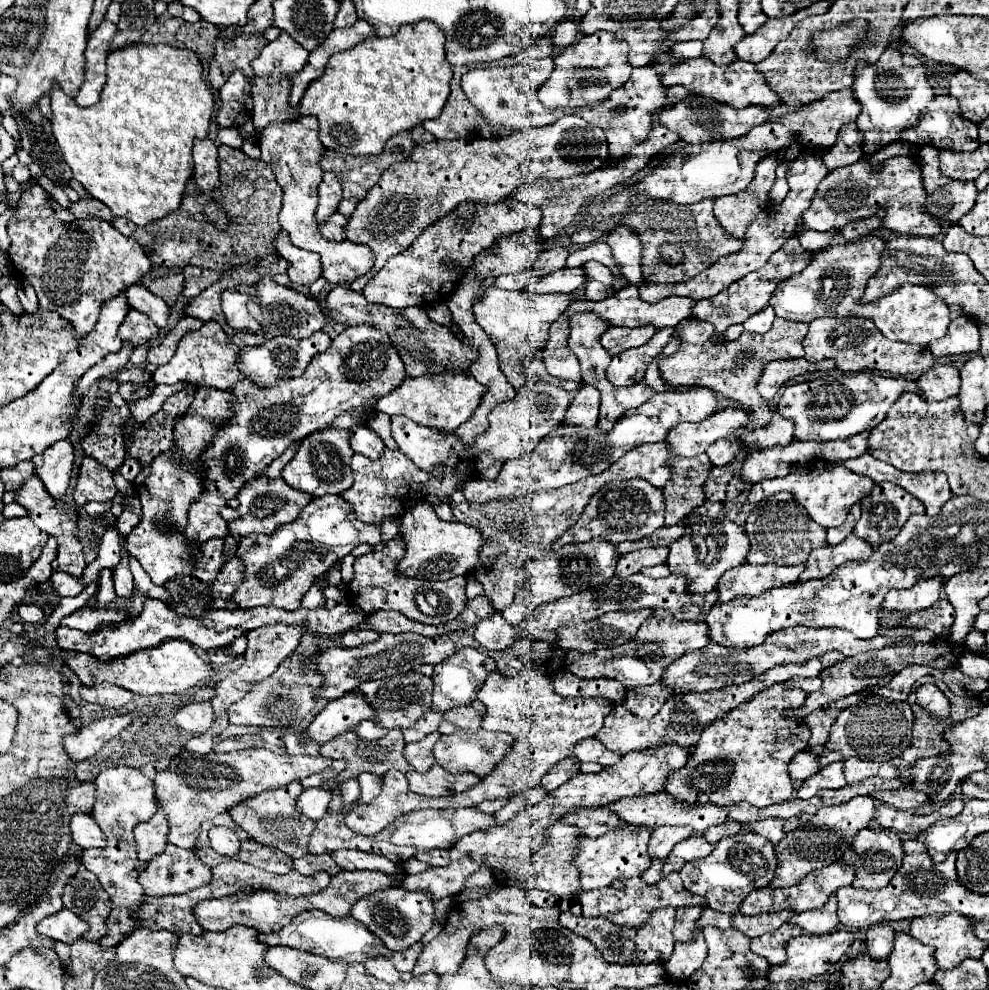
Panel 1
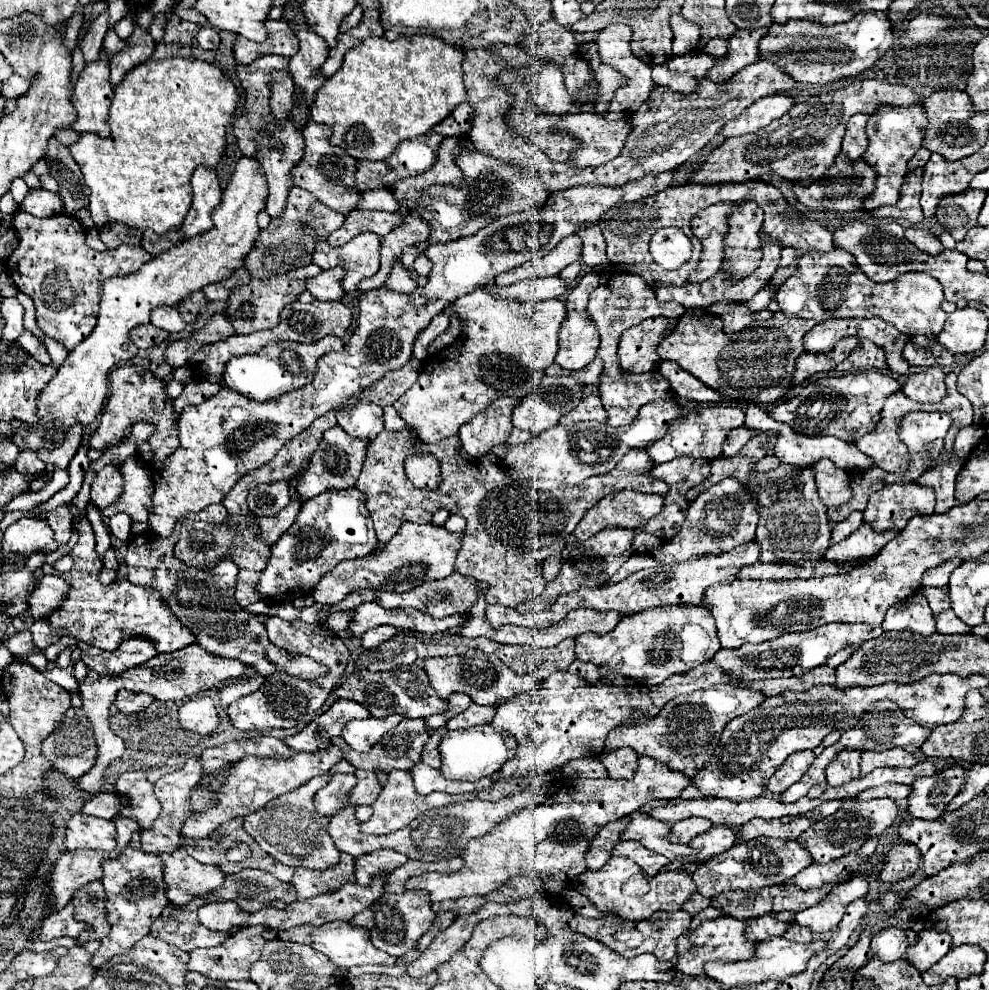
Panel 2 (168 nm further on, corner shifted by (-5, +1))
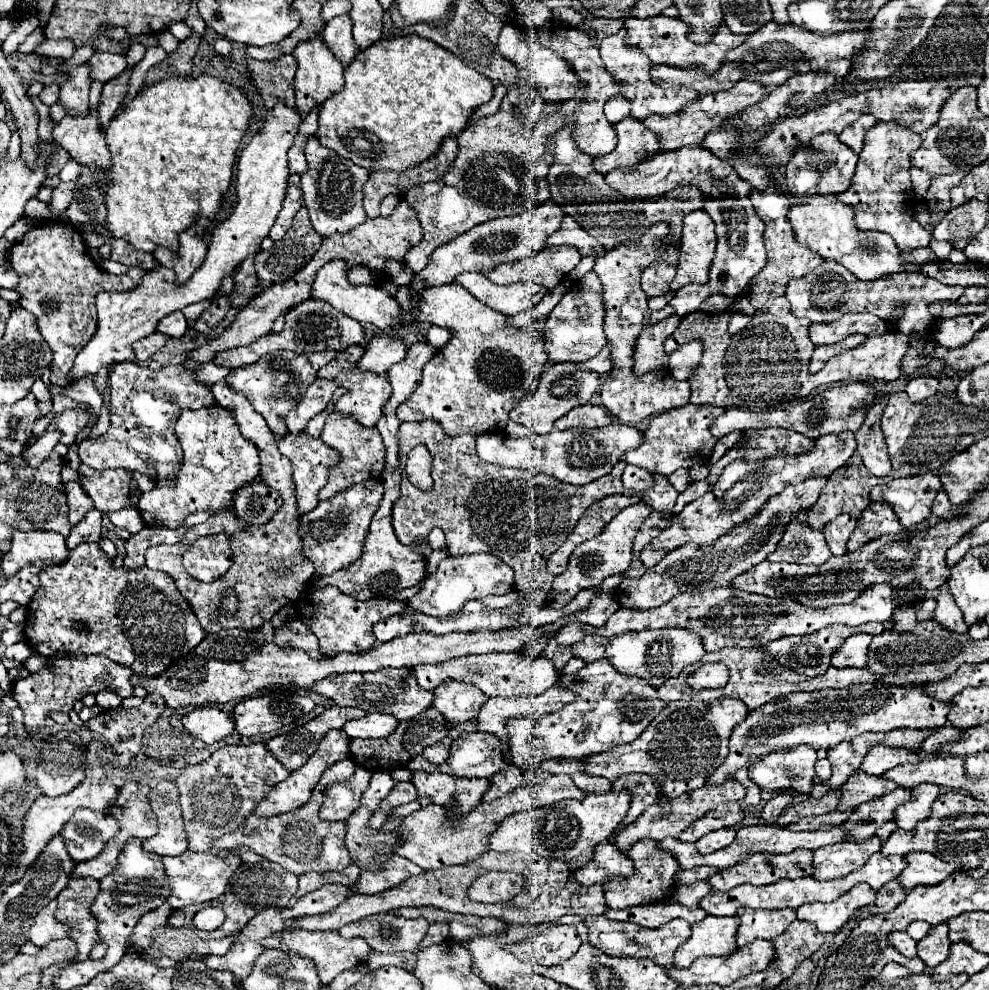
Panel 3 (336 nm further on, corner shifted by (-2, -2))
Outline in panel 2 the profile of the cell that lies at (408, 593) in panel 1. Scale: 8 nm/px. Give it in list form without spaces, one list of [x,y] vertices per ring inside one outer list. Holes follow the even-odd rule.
[[[453,572],[449,574],[445,580],[435,580],[435,582],[425,582],[421,586],[417,586],[415,590],[411,592],[405,592],[405,594],[393,594],[393,592],[383,592],[383,590],[377,590],[377,598],[383,608],[417,608],[433,618],[445,618],[445,616],[451,616],[451,614],[457,614],[457,612],[469,612],[469,608],[475,604],[477,596],[479,596],[479,588],[477,588],[477,580],[473,580],[471,576],[463,576],[459,572]]]

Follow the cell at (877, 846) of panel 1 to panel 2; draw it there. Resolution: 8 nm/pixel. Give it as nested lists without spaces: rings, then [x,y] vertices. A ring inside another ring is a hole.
[[[895,844],[891,852],[881,862],[877,862],[877,874],[883,882],[901,882],[919,870],[919,858],[921,852],[911,844]]]

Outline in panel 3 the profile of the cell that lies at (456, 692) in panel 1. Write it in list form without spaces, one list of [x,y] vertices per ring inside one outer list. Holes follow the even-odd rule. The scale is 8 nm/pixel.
[[[488,653],[488,655],[464,655],[446,663],[436,665],[416,665],[414,675],[418,685],[426,691],[434,691],[446,679],[454,679],[460,683],[470,683],[478,687],[486,697],[518,697],[518,695],[538,695],[550,689],[558,681],[558,671],[554,669],[552,661],[546,657],[526,659],[520,653]]]

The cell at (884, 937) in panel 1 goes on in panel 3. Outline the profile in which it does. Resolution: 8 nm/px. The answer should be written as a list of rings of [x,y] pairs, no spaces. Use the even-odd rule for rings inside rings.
[[[904,931],[890,933],[890,945],[906,957],[916,957],[916,941],[908,937]]]

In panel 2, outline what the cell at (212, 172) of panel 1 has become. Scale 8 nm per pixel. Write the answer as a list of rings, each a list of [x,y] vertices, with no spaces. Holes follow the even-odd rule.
[[[197,168],[191,178],[191,186],[193,186],[195,194],[193,194],[193,204],[187,212],[183,228],[181,228],[181,232],[183,232],[181,240],[189,240],[189,238],[199,236],[199,234],[207,232],[209,228],[213,228],[211,212],[215,206],[221,204],[221,188],[219,188],[215,170]]]

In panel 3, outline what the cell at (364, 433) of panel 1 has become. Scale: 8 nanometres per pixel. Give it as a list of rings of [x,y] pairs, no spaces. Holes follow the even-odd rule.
[[[352,345],[348,347],[346,351],[342,351],[330,365],[322,367],[322,371],[318,371],[318,377],[328,377],[328,379],[338,379],[338,383],[346,389],[350,389],[348,395],[340,397],[334,411],[340,413],[340,415],[346,415],[346,417],[352,417],[356,423],[364,425],[364,427],[374,427],[382,415],[382,407],[384,403],[390,399],[392,395],[392,387],[390,387],[390,381],[388,381],[388,375],[386,373],[370,373],[370,371],[358,371],[356,367],[356,361],[362,357],[362,347],[358,345]]]

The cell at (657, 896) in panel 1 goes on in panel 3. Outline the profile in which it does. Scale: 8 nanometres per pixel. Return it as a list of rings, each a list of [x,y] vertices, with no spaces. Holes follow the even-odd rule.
[[[602,841],[594,849],[594,859],[574,871],[574,877],[582,887],[592,887],[592,885],[606,885],[612,877],[630,877],[634,873],[634,865],[630,857],[622,851],[614,851],[614,847],[608,841]]]

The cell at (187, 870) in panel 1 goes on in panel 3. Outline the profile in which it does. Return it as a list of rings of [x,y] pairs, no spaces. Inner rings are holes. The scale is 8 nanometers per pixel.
[[[184,851],[182,855],[176,857],[162,857],[164,869],[166,869],[166,879],[170,883],[170,897],[166,899],[170,903],[172,909],[182,909],[186,905],[194,905],[194,903],[206,903],[212,899],[218,899],[224,889],[228,879],[232,877],[232,873],[238,869],[240,859],[236,855],[228,855],[228,857],[216,857],[210,853],[194,853],[194,851]]]

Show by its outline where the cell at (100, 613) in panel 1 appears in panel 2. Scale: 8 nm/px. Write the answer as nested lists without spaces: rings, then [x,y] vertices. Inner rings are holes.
[[[87,518],[75,522],[75,530],[79,534],[79,544],[73,548],[73,570],[61,574],[53,570],[53,576],[63,578],[69,584],[69,592],[65,600],[59,604],[57,610],[53,610],[47,620],[53,628],[67,630],[71,636],[75,636],[79,642],[97,646],[101,650],[117,650],[123,640],[141,636],[145,640],[151,640],[161,654],[169,654],[175,650],[181,650],[193,642],[197,642],[195,634],[185,628],[177,620],[177,616],[171,612],[171,608],[161,598],[161,592],[149,586],[135,586],[129,580],[113,580],[109,586],[99,582],[99,572],[103,568],[103,562],[99,560],[99,554],[95,550],[95,534]]]

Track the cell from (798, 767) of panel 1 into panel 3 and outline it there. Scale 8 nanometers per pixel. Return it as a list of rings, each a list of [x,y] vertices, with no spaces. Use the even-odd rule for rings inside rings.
[[[800,745],[762,757],[748,769],[748,777],[764,791],[794,787],[798,793],[808,793],[814,785],[814,765],[816,751],[810,745]]]

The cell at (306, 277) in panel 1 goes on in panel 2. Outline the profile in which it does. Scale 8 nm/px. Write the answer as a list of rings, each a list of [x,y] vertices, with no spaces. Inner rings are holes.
[[[329,268],[323,270],[319,276],[307,280],[307,290],[315,300],[341,300],[345,290],[341,286],[341,280],[345,276],[345,268]]]

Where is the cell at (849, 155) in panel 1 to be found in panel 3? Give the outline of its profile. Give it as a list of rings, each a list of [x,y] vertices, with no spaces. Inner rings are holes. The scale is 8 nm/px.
[[[862,115],[860,119],[856,119],[852,125],[848,125],[842,133],[840,133],[840,141],[844,145],[848,145],[854,153],[860,153],[864,144],[864,133],[876,123],[876,119],[872,115]]]

